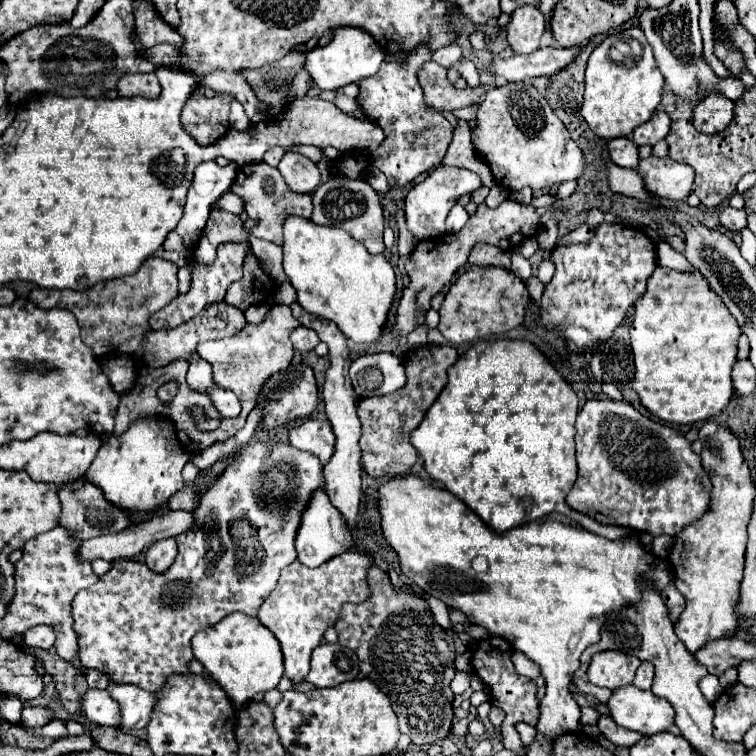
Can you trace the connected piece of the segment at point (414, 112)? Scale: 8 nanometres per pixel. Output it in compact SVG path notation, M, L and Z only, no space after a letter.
M422 44L410 52L406 64L400 62L382 62L380 70L358 82L360 96L356 98L364 116L378 124L384 130L384 142L380 150L372 154L370 164L376 166L386 178L390 186L406 186L416 176L426 170L438 166L452 142L454 126L438 112L428 110L428 104L422 100L422 88L418 86L416 72L424 62L430 60L430 46Z

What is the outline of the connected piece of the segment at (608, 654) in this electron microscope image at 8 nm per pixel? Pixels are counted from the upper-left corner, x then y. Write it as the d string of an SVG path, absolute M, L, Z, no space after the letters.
M616 650L598 652L592 656L592 662L588 666L588 680L594 686L616 690L632 684L638 666L640 660L636 656Z

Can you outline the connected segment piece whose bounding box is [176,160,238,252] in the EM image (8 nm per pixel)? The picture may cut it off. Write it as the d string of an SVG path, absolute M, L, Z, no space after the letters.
M214 160L202 162L194 170L194 182L188 190L184 216L176 226L176 232L182 236L184 248L188 252L194 250L206 226L210 204L230 190L236 170L238 170L236 162L228 162L228 166L218 166Z

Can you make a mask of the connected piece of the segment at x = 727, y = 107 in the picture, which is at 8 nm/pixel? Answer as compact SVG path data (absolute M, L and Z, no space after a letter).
M708 96L696 108L692 116L692 126L702 134L722 132L732 122L734 102L724 96Z

